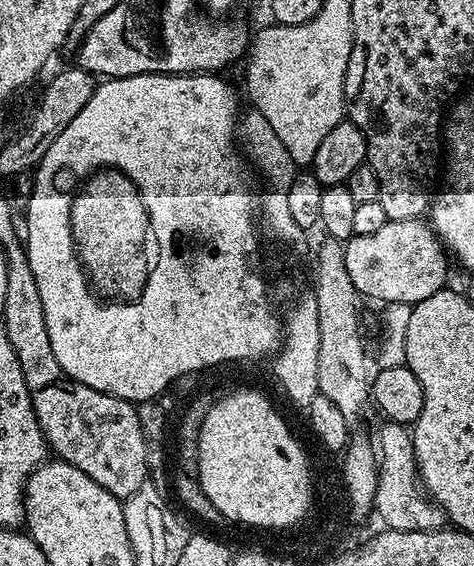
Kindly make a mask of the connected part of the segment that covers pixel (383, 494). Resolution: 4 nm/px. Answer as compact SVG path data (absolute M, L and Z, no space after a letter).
M384 421L383 427L373 434L379 459L379 479L374 513L379 514L382 525L397 532L429 532L448 525L443 509L425 493L419 480L419 465L415 462L415 446L411 442L412 431L396 422Z

